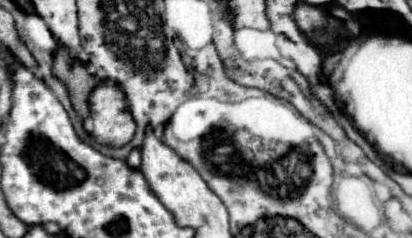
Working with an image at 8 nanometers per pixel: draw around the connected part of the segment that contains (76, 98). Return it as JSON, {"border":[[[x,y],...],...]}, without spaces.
{"border":[[[65,48],[57,50],[57,54],[55,54],[53,76],[59,78],[67,86],[71,104],[77,110],[77,114],[83,120],[89,118],[87,98],[89,98],[91,90],[97,86],[97,78],[95,76],[89,76],[87,70],[83,68],[83,64],[79,60],[71,58],[71,54]]]}

